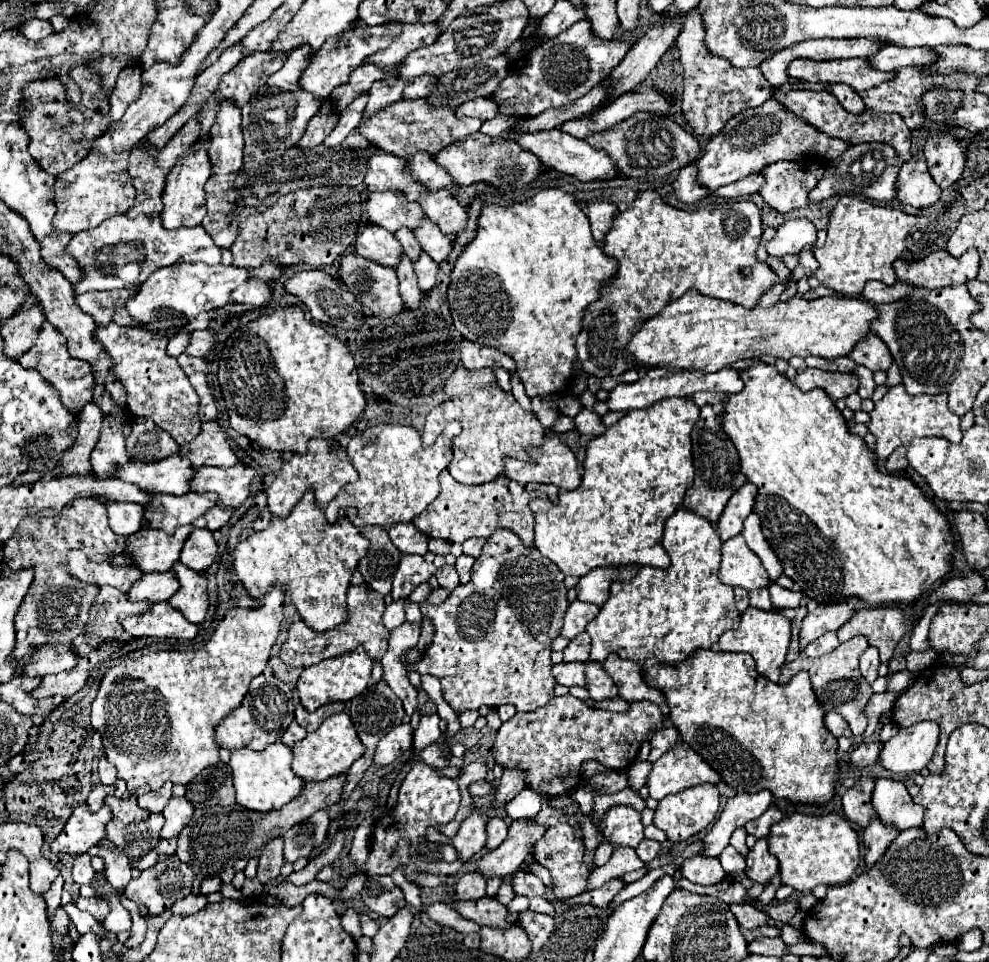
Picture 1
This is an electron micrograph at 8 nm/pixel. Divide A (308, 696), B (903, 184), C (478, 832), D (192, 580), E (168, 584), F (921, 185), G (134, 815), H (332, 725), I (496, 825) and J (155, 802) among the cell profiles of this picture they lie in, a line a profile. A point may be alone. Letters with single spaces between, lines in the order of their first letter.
A
B F
C
D
E
G
H
I
J

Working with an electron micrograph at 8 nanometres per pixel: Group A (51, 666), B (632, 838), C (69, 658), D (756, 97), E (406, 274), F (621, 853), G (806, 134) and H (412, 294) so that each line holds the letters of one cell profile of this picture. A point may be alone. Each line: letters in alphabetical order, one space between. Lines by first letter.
A C
B
D
E H
F
G

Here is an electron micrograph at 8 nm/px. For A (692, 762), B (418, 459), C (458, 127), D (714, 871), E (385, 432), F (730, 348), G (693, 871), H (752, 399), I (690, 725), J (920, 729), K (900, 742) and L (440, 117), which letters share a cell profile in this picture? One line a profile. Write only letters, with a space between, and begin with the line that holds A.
A
B E
C L
D G
F
H
I
J K

